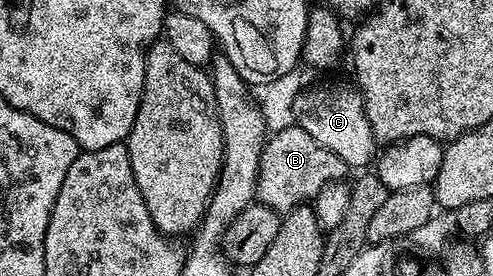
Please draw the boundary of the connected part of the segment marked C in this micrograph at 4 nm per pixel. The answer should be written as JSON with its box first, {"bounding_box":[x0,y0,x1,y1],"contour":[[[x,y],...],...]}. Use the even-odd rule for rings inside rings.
{"bounding_box":[292,85,377,168],"contour":[[[343,85],[306,88],[294,98],[292,115],[299,127],[305,129],[318,144],[325,146],[331,153],[336,153],[348,168],[363,167],[374,160],[377,141],[369,128],[368,118],[365,117],[363,96],[356,88]]]}

